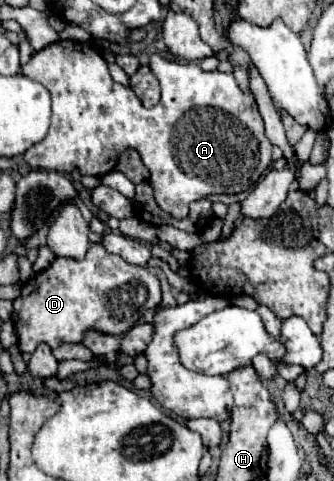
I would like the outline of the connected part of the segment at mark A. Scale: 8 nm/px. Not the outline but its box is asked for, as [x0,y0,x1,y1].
[21,40,271,218]

